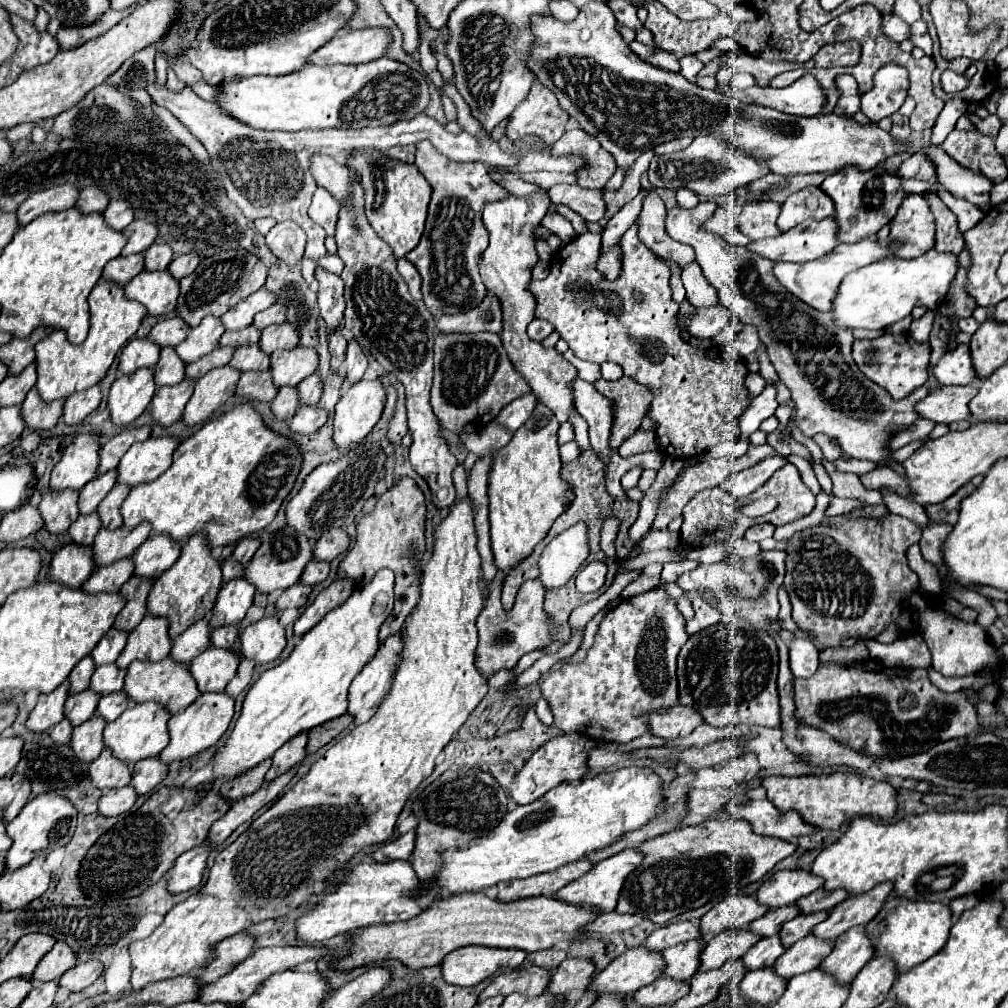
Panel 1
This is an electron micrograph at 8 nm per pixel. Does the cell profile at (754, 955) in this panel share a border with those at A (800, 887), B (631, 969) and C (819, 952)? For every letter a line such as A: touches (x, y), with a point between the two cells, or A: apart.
A: apart
B: apart
C: touches (778, 957)

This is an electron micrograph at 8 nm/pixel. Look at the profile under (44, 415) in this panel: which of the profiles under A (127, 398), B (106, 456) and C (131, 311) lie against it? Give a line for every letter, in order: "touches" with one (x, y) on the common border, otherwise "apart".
A: apart
B: apart
C: touches (46, 401)

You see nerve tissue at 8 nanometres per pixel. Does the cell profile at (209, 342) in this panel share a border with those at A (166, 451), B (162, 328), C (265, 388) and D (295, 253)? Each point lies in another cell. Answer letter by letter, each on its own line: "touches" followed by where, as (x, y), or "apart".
A: apart
B: touches (183, 339)
C: apart
D: apart

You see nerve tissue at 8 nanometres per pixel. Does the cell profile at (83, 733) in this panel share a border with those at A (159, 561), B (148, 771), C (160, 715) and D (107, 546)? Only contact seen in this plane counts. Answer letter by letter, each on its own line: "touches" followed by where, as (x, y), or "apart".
A: apart
B: apart
C: touches (102, 736)
D: apart

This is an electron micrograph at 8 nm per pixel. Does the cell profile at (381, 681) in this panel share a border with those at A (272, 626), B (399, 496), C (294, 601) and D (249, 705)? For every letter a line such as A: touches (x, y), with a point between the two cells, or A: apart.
A: apart
B: touches (392, 633)
C: apart
D: touches (358, 674)

